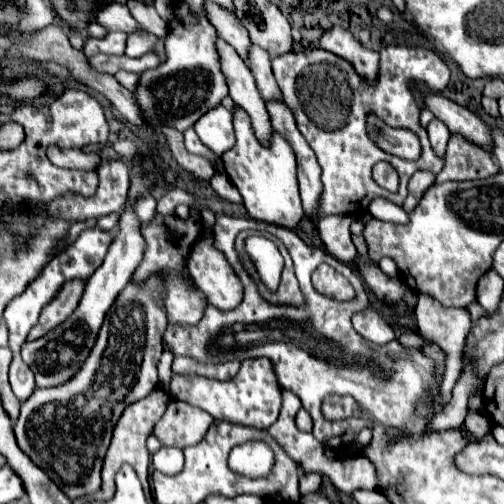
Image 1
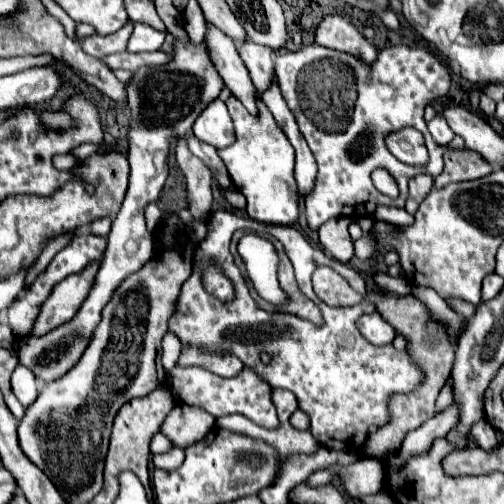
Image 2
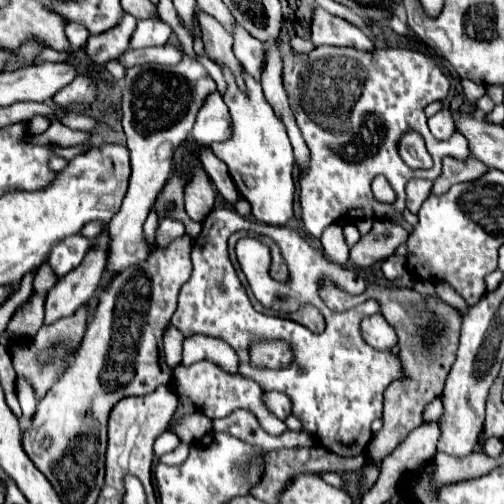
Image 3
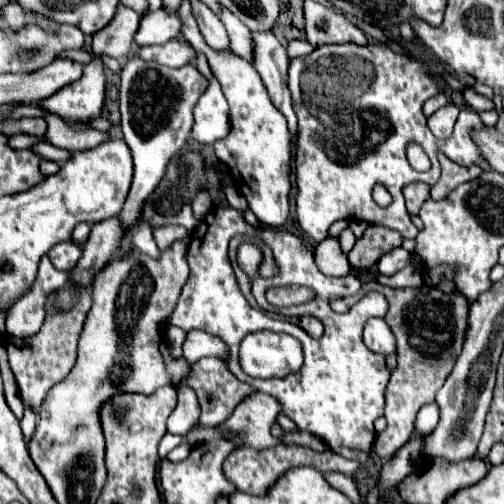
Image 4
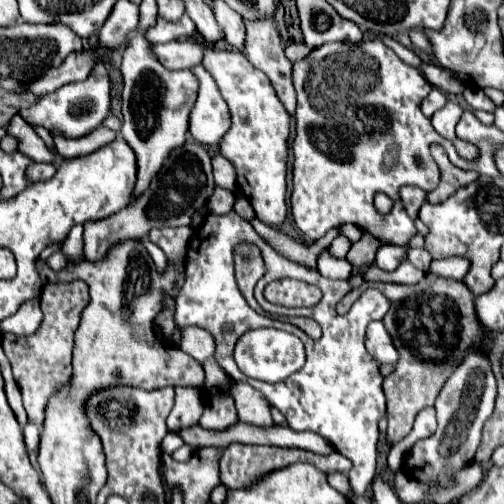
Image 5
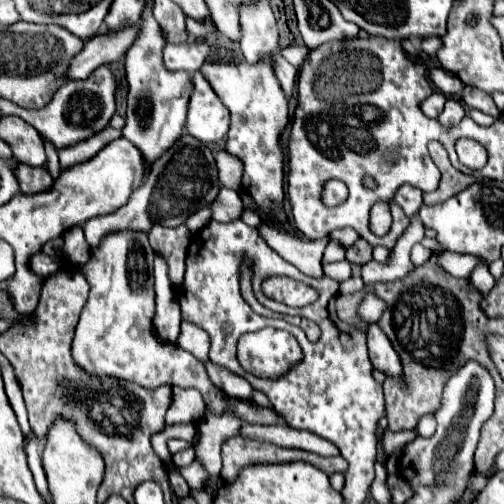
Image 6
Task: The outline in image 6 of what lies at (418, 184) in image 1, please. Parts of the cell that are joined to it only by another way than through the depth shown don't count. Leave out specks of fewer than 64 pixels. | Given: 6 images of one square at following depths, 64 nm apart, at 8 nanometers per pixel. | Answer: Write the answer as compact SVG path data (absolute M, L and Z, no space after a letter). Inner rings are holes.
M400 186L394 196L394 202L406 212L408 218L414 218L422 206L422 192L414 186Z

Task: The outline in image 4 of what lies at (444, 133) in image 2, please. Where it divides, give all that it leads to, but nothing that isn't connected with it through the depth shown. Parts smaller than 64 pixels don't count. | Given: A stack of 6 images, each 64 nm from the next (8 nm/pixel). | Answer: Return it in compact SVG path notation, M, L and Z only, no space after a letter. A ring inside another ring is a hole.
M446 104L444 108L448 108L448 110L438 110L438 116L428 118L428 126L430 126L432 134L436 134L438 138L452 136L452 128L458 118L458 108L454 104Z

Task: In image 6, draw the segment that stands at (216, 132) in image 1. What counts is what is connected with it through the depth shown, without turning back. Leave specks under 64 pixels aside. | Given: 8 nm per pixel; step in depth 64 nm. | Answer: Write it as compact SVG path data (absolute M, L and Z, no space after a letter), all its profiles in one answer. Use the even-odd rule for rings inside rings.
M202 72L192 74L194 94L190 98L186 130L200 142L212 144L226 136L230 124L230 112L220 102Z

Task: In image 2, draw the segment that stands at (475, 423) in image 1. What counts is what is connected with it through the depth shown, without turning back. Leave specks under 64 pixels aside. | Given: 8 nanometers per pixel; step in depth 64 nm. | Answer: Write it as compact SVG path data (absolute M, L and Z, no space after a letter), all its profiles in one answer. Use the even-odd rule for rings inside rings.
M486 418L476 422L472 426L472 438L478 442L478 446L484 446L486 450L490 450L492 446L498 446L498 440L496 440L496 434L494 434L494 428L488 426Z

